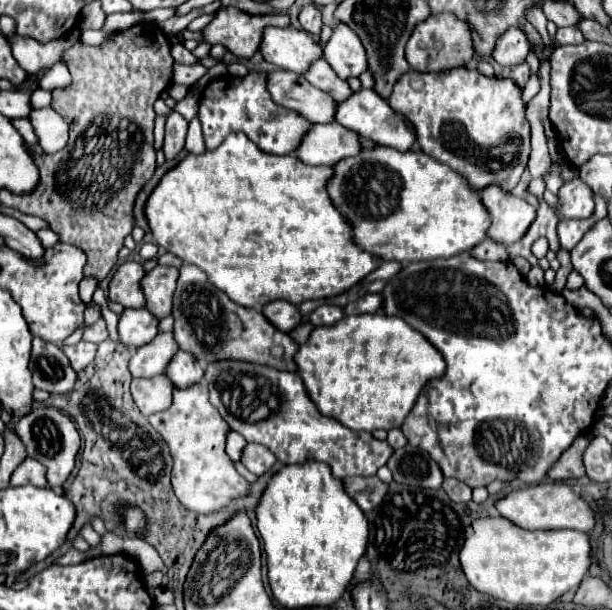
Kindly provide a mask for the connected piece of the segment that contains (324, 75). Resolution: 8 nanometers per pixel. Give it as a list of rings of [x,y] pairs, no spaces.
[[[316,59],[314,63],[310,63],[308,71],[304,73],[304,77],[318,89],[326,91],[334,101],[344,101],[350,97],[350,87],[346,81],[342,81],[334,71],[332,67],[326,63],[326,59]]]

